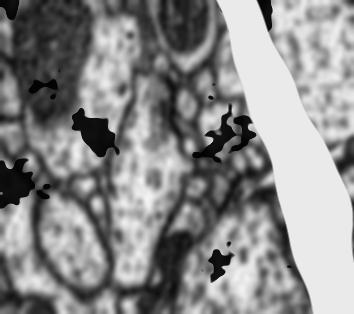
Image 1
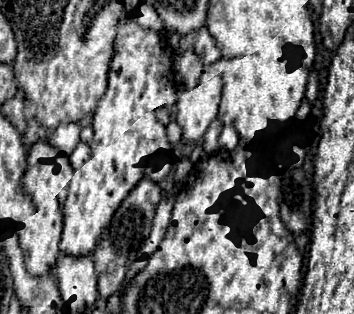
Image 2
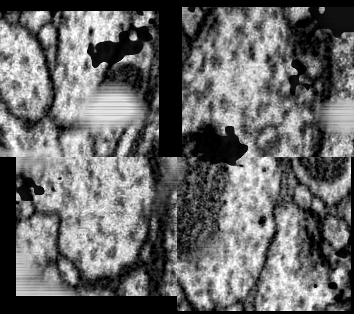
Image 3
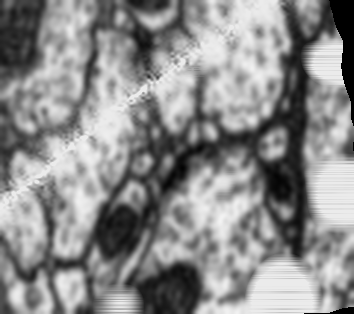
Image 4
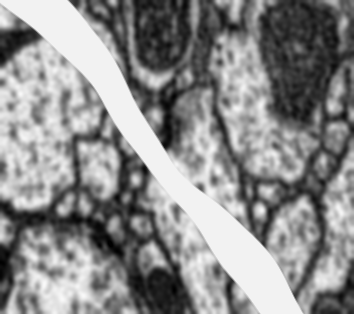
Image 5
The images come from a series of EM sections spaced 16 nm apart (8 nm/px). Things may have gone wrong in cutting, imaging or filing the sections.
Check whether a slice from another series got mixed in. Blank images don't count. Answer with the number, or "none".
none

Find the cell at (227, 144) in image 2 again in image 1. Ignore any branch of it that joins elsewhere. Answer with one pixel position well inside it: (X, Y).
(255, 159)

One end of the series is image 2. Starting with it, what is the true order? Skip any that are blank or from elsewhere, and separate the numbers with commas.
2, 4, 5, 1, 3

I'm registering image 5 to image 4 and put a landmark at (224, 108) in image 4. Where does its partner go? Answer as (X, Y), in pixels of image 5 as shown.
(49, 183)

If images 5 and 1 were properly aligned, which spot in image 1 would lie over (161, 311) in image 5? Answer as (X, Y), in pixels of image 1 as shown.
(157, 300)

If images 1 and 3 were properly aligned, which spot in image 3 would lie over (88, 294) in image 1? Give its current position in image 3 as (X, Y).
(32, 126)

